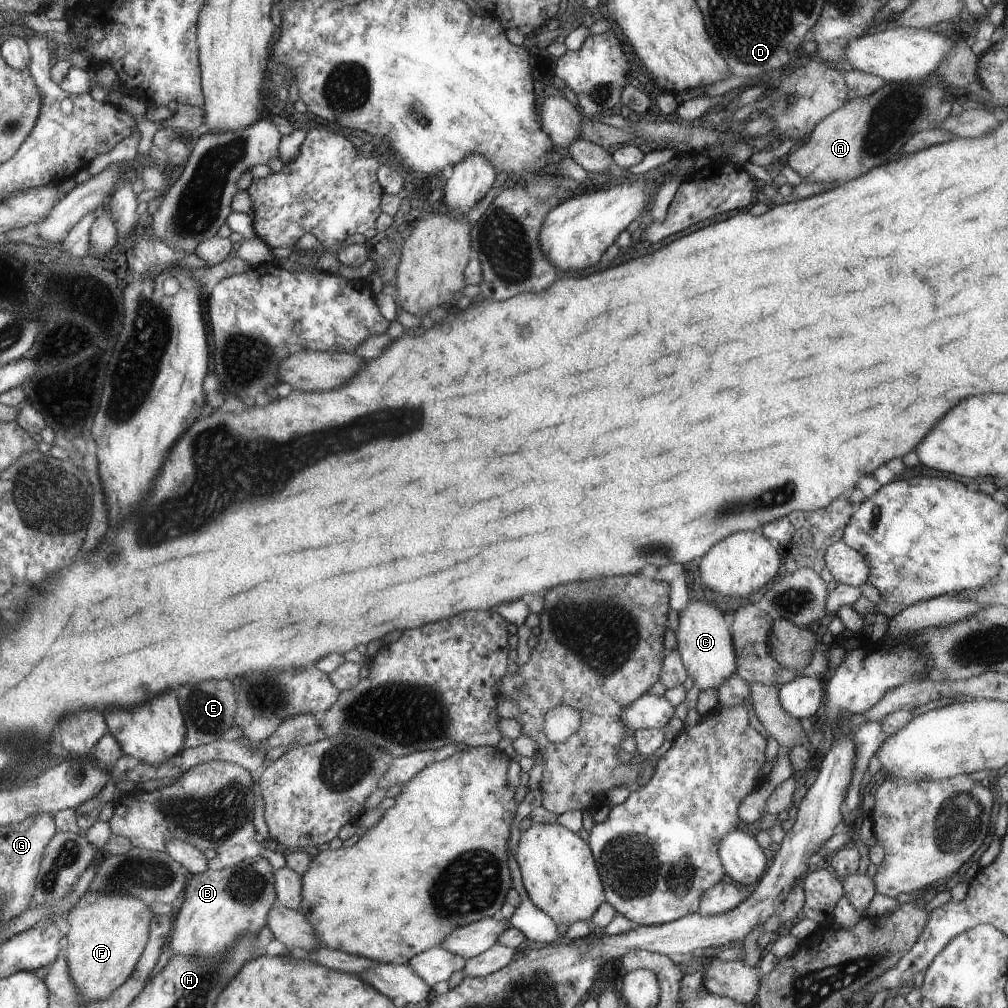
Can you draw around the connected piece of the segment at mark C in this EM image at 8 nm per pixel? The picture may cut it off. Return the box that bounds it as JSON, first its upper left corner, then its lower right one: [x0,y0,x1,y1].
[675,600,737,691]

